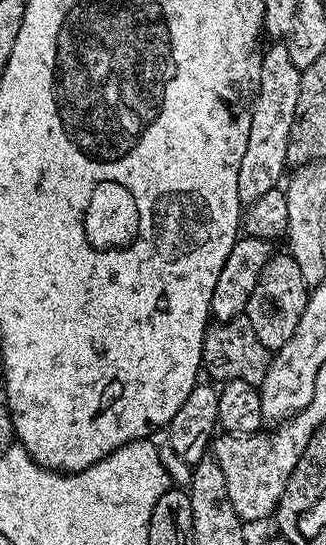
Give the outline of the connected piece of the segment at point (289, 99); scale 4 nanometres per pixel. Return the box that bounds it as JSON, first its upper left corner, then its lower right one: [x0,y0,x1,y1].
[237,43,301,206]

